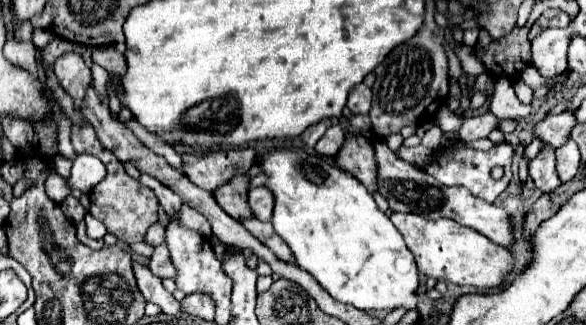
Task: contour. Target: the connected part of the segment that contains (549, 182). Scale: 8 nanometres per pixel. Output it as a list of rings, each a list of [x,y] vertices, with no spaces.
[[[545,144],[543,150],[537,154],[537,158],[533,158],[529,162],[529,176],[535,182],[535,188],[539,192],[551,194],[551,192],[555,192],[563,184],[559,180],[555,164],[557,164],[555,162],[555,150],[549,144]]]

